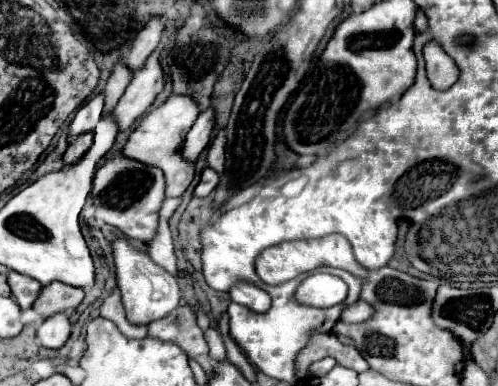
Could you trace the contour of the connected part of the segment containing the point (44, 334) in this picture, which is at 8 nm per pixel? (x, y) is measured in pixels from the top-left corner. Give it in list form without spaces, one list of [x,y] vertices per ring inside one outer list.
[[[53,314],[37,330],[39,344],[45,348],[61,348],[69,338],[71,328],[73,324],[69,322],[67,314]]]

